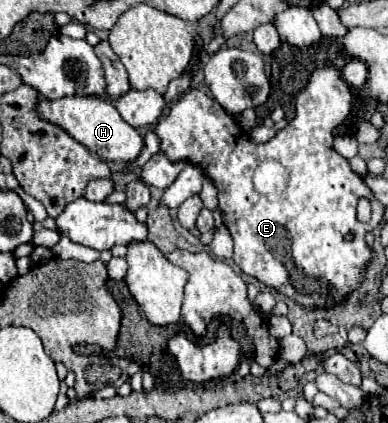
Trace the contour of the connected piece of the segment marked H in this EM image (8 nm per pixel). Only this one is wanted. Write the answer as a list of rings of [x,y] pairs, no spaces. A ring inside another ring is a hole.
[[[70,95],[70,97],[62,97],[62,99],[54,99],[54,101],[40,97],[40,101],[36,103],[36,111],[38,111],[40,119],[62,127],[70,137],[74,137],[78,143],[88,147],[88,151],[100,155],[106,161],[132,161],[140,155],[140,151],[144,147],[142,137],[136,133],[136,129],[130,127],[120,117],[116,107],[102,97]]]

